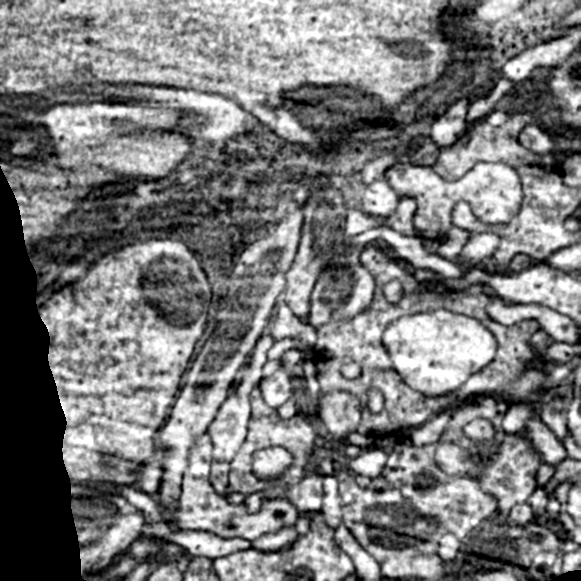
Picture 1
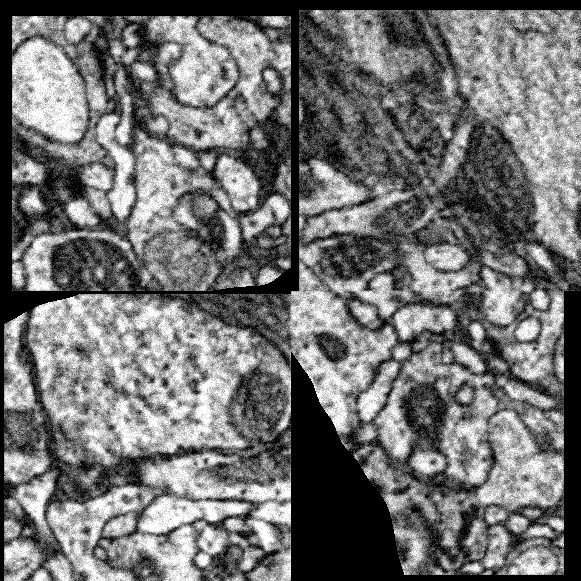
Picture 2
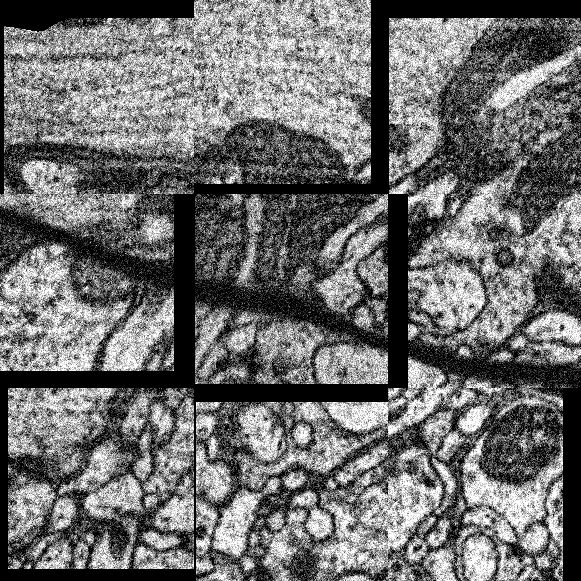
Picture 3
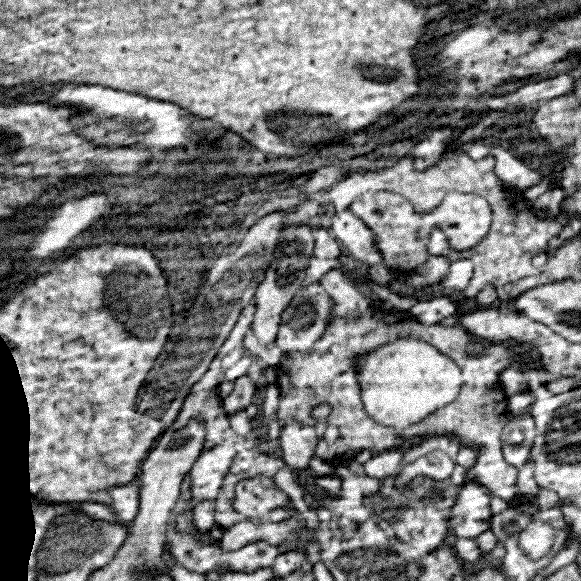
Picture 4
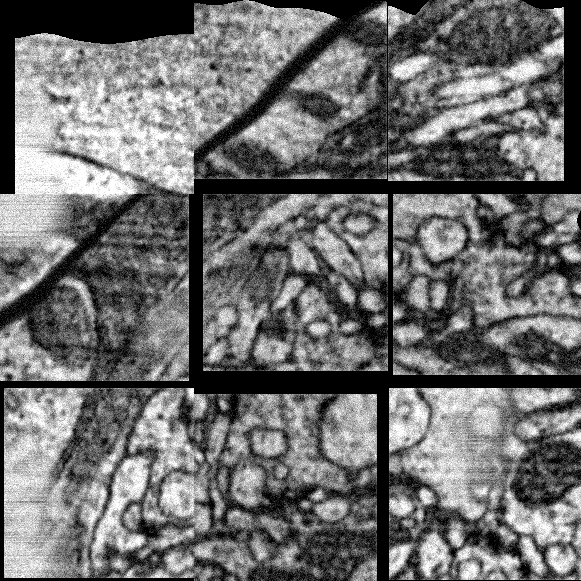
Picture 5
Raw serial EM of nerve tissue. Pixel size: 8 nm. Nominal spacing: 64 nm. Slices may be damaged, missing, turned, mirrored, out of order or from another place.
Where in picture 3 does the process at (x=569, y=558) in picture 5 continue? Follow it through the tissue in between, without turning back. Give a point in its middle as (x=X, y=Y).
(x=536, y=540)

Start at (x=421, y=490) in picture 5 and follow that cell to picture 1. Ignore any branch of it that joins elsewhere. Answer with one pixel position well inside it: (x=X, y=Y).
(x=516, y=421)

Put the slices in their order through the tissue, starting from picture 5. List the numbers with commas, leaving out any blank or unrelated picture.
5, 4, 1, 2, 3

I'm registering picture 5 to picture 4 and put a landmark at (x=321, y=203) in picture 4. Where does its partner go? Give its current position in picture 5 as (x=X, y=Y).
(x=302, y=215)

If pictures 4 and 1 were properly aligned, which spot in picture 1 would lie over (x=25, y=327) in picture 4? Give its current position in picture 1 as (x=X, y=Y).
(x=62, y=325)

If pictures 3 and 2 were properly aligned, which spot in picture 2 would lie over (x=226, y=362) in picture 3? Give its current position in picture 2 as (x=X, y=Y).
(x=250, y=540)

